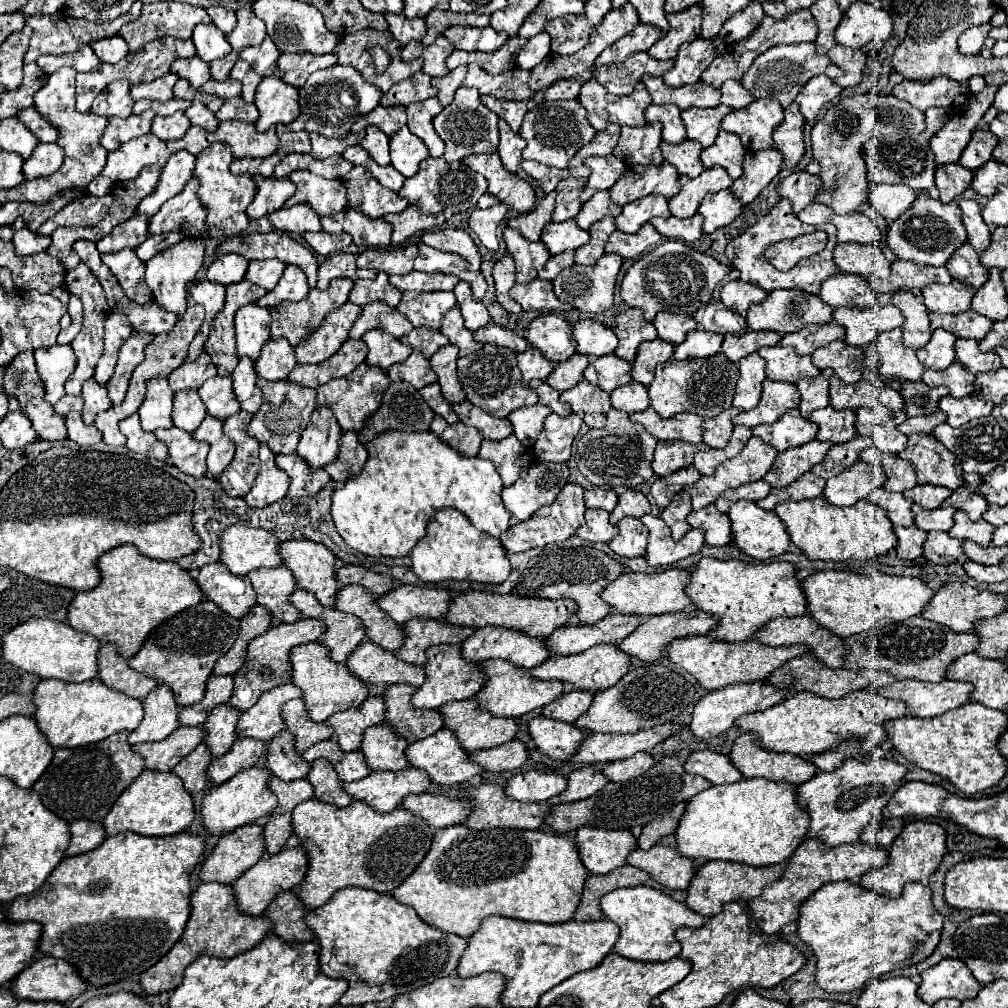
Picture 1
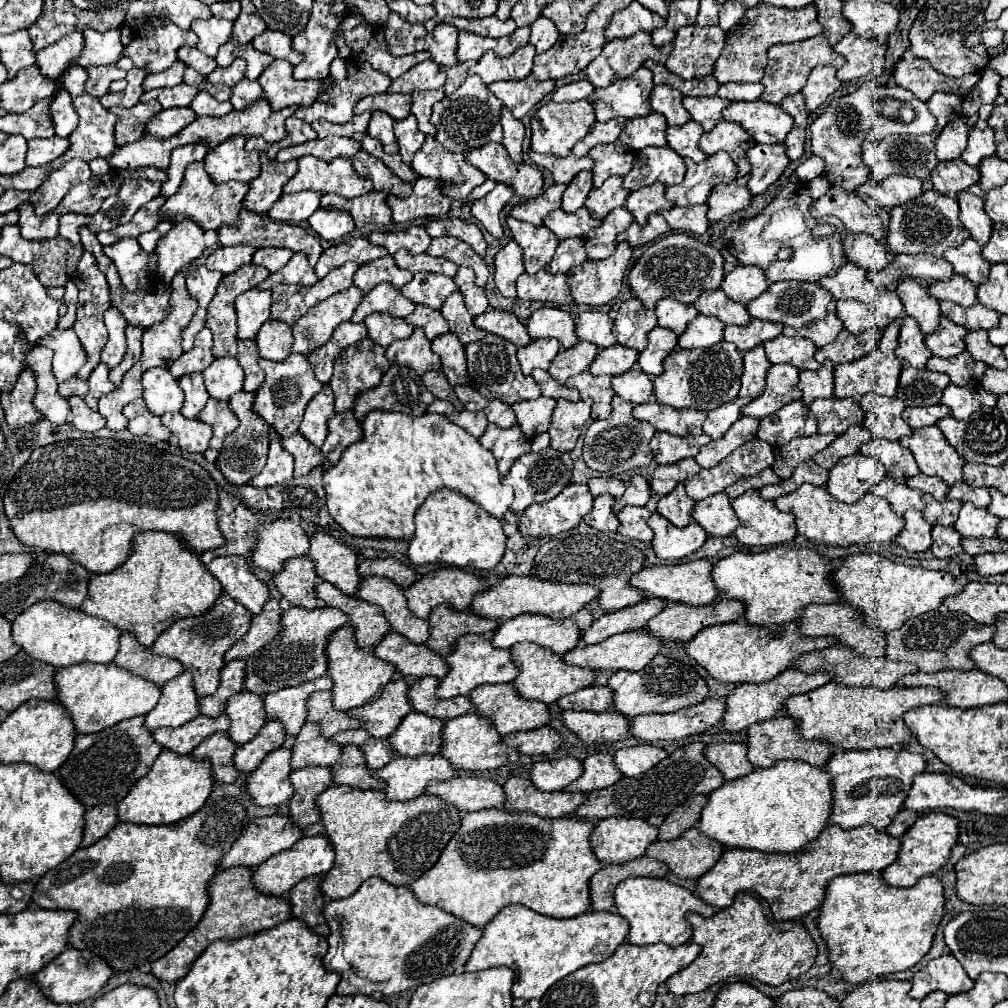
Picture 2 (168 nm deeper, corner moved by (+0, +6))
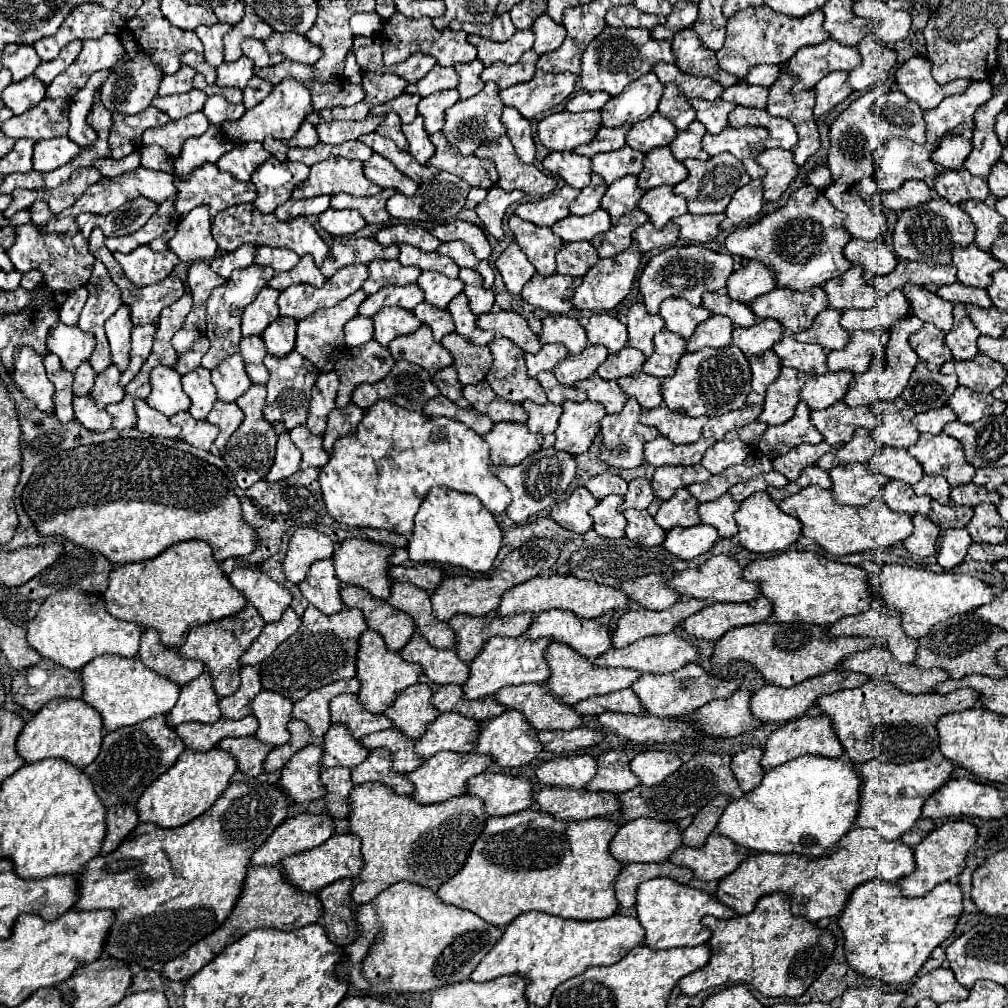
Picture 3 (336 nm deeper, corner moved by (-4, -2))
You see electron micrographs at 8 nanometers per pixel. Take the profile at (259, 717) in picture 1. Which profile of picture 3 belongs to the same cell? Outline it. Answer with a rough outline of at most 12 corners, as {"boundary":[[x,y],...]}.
{"boundary":[[337,680],[293,704],[293,718],[319,740],[333,696],[359,690],[359,680]]}

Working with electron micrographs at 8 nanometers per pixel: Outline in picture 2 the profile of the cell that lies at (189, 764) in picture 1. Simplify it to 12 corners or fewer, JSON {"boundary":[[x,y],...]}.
{"boundary":[[227,732],[205,738],[191,754],[213,762],[215,780],[241,776],[233,762],[239,746]]}

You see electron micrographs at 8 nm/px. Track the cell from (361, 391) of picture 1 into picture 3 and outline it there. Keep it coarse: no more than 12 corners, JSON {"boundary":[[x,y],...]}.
{"boundary":[[371,340],[337,360],[337,408],[355,386],[377,384],[395,364],[391,352]]}

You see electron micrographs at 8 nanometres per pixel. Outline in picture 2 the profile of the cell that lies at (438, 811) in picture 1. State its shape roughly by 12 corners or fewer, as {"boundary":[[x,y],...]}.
{"boundary":[[479,776],[431,782],[425,794],[465,812],[501,808],[503,786]]}

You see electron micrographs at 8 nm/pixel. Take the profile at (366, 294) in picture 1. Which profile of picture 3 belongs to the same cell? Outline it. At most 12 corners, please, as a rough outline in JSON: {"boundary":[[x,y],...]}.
{"boundary":[[373,260],[365,294],[415,284],[421,270],[399,260]]}

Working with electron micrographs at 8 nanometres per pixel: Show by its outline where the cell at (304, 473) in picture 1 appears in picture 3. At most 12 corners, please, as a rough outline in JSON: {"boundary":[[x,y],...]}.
{"boundary":[[307,426],[291,432],[301,450],[301,470],[321,468],[329,462],[323,440]]}

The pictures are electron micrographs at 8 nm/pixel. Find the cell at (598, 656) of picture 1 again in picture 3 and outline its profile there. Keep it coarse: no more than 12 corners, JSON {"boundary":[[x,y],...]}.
{"boundary":[[675,632],[597,656],[595,666],[667,674],[699,658]]}

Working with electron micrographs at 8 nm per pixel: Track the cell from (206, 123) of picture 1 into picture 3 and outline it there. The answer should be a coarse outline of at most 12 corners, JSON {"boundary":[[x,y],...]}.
{"boundary":[[209,96],[203,114],[215,126],[237,120],[243,104],[231,104],[221,96]]}

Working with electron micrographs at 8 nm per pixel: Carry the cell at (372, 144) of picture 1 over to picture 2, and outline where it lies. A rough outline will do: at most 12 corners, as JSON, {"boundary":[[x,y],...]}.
{"boundary":[[373,112],[369,136],[383,142],[385,152],[399,150],[393,134],[393,118],[385,112]]}

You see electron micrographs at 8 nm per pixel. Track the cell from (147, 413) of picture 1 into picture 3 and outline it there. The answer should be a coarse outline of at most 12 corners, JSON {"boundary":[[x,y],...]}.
{"boundary":[[173,368],[151,370],[147,404],[165,416],[191,406]]}

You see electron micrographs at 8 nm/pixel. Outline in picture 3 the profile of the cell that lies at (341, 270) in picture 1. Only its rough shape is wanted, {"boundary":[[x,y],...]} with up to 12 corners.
{"boundary":[[339,238],[321,272],[325,278],[349,264],[397,260],[399,248],[373,238]]}

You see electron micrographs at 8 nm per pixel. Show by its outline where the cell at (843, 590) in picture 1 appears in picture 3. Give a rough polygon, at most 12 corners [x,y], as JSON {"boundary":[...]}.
{"boundary":[[887,564],[873,594],[909,638],[993,600],[967,574]]}

